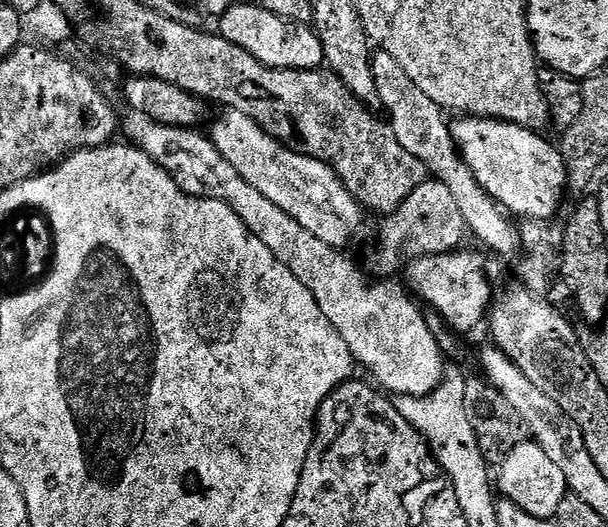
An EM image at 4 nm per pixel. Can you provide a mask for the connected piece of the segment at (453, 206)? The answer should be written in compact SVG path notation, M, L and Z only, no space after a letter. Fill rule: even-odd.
M435 180L421 182L399 204L397 210L385 215L381 221L382 227L378 230L378 270L382 276L397 275L415 258L457 251L463 245L461 242L468 238L468 229L459 205L448 188Z

